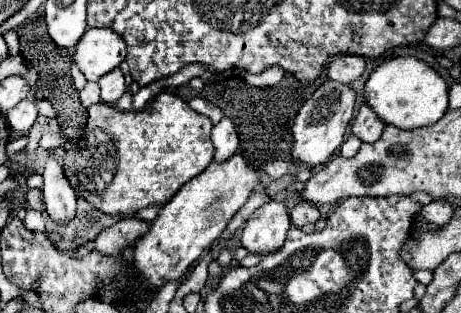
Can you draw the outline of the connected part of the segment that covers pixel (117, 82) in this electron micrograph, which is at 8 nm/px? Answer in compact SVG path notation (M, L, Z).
M121 69L109 71L107 75L103 75L98 80L98 83L100 86L100 97L104 103L115 103L127 89Z

